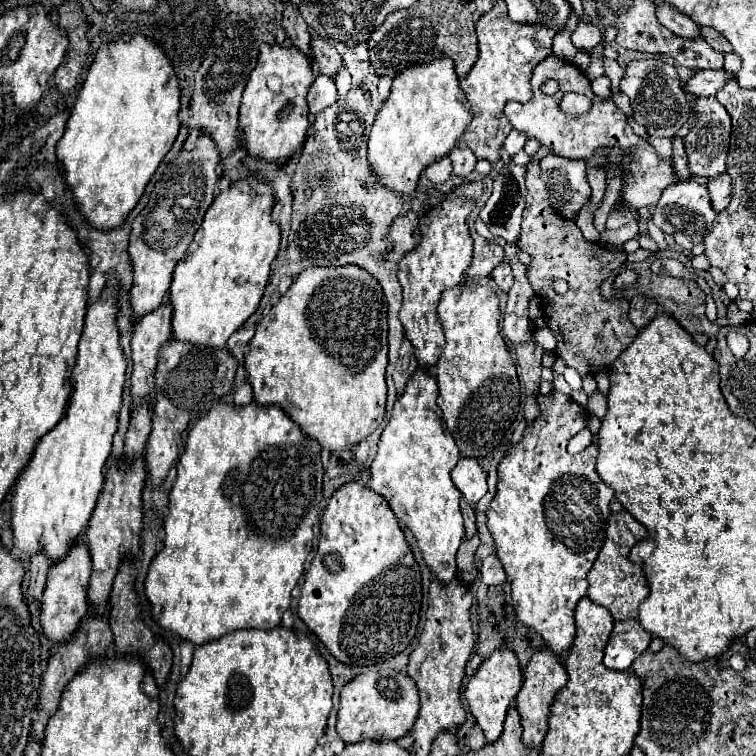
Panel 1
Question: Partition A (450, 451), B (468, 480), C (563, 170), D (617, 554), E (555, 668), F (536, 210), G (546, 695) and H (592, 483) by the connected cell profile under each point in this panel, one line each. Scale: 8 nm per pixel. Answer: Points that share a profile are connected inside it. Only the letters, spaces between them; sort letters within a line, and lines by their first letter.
A
B
C
D
E G
F
H

